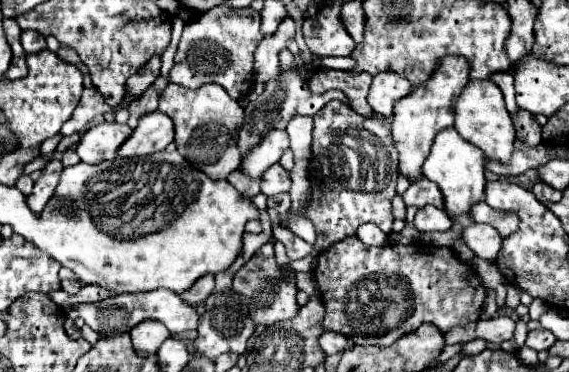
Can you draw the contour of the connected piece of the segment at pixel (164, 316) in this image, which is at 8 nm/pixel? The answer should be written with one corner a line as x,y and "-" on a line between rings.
156,289
156,291
146,291
138,295
114,295
98,303
84,303
84,305
74,305
68,311
70,317
82,317
86,325
90,325
96,333
100,335
116,335
116,333
126,333
130,327
138,325
144,319
156,319
168,327
172,335
178,335
182,331
192,331
198,327
198,313
192,305
188,305
180,295
168,291
168,289

